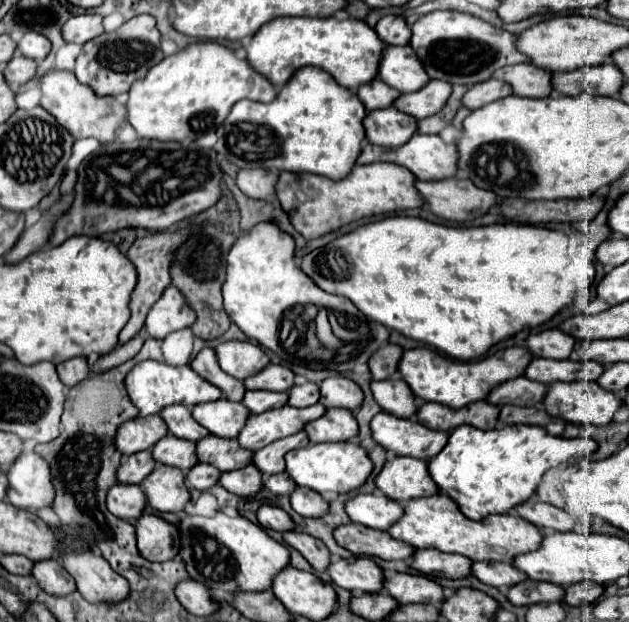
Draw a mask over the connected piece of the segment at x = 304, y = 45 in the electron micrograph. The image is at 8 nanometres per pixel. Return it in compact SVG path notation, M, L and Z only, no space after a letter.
M277 17L265 23L245 45L247 63L269 79L275 87L283 87L289 77L305 65L315 65L325 71L343 87L357 89L371 77L377 77L377 61L385 43L361 19L335 19L335 17Z

